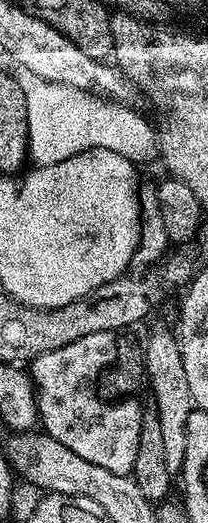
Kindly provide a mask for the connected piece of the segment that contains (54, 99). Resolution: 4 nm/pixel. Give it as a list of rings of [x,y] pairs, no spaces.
[[[51,82],[41,85],[41,89],[24,89],[23,95],[27,95],[28,160],[34,166],[63,163],[63,159],[71,159],[71,155],[79,155],[83,151],[92,149],[116,151],[118,155],[123,155],[128,161],[134,163],[158,160],[157,138],[151,135],[151,129],[149,133],[148,123],[143,121],[139,114],[123,106],[125,104],[120,100],[106,99],[87,89],[76,89],[63,83]]]

